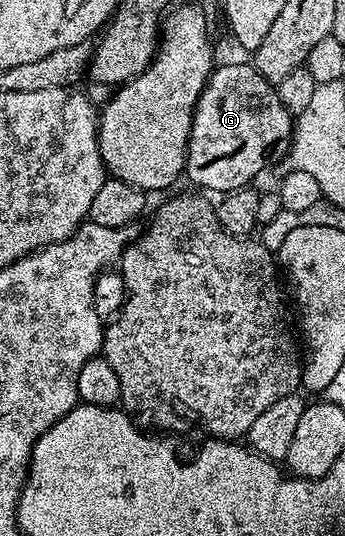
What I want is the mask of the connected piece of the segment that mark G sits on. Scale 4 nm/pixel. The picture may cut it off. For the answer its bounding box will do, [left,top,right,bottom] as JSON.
[185,62,292,193]

